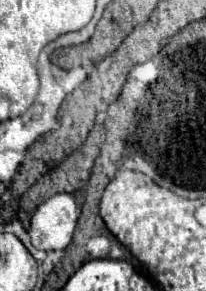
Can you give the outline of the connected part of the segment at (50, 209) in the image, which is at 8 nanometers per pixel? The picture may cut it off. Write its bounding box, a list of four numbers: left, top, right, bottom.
[30,193,80,251]

